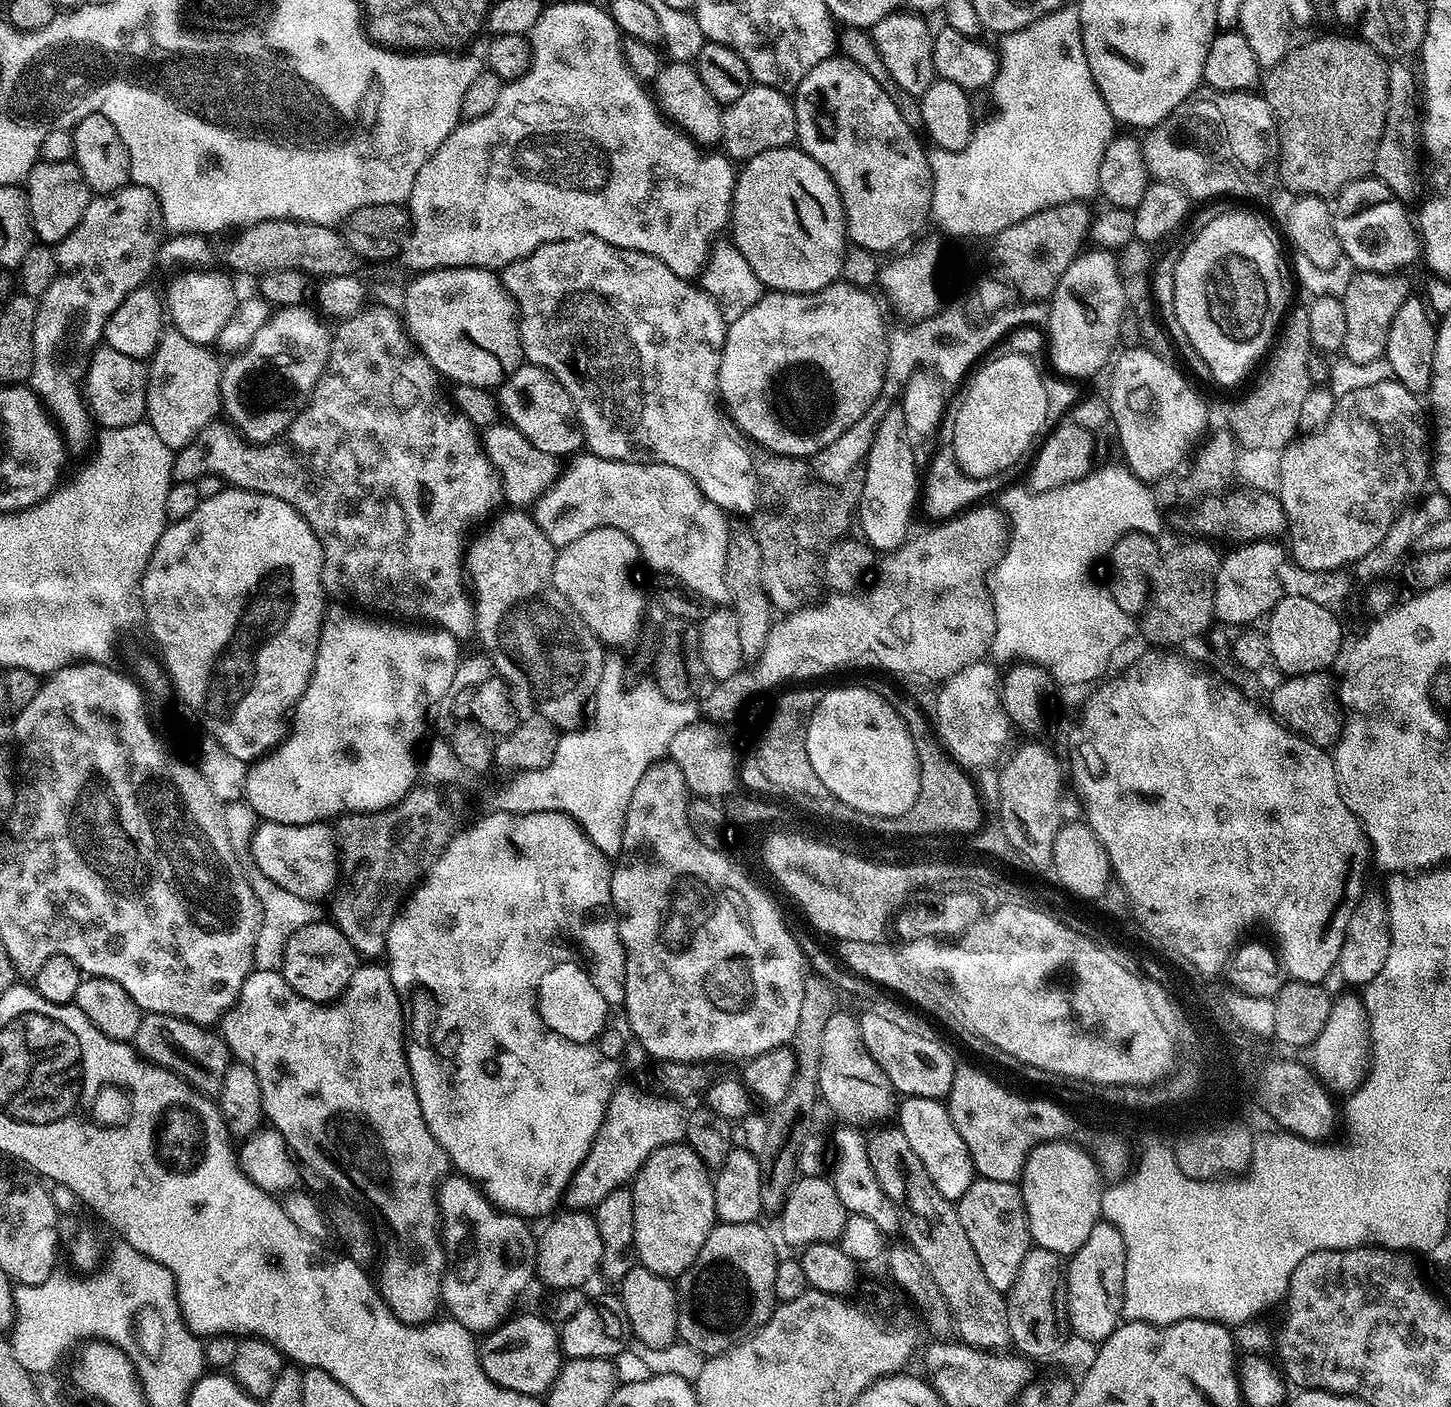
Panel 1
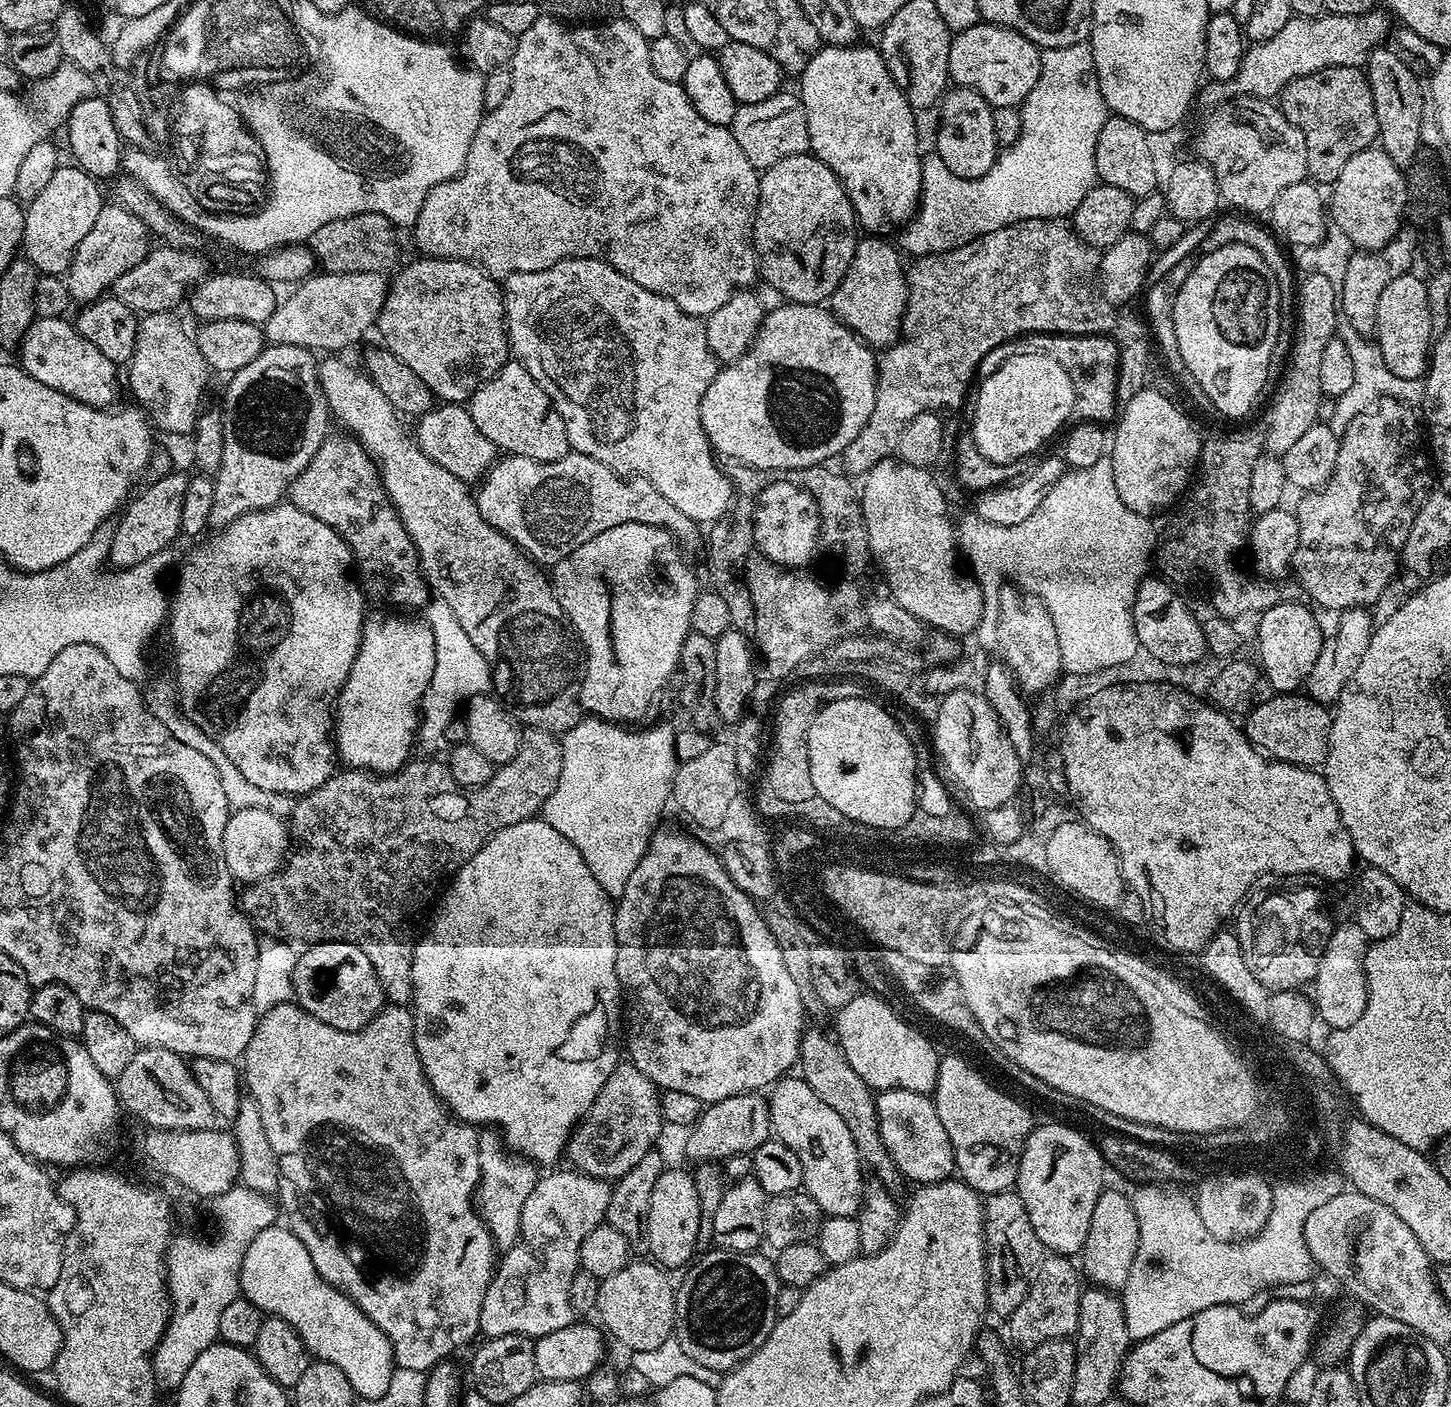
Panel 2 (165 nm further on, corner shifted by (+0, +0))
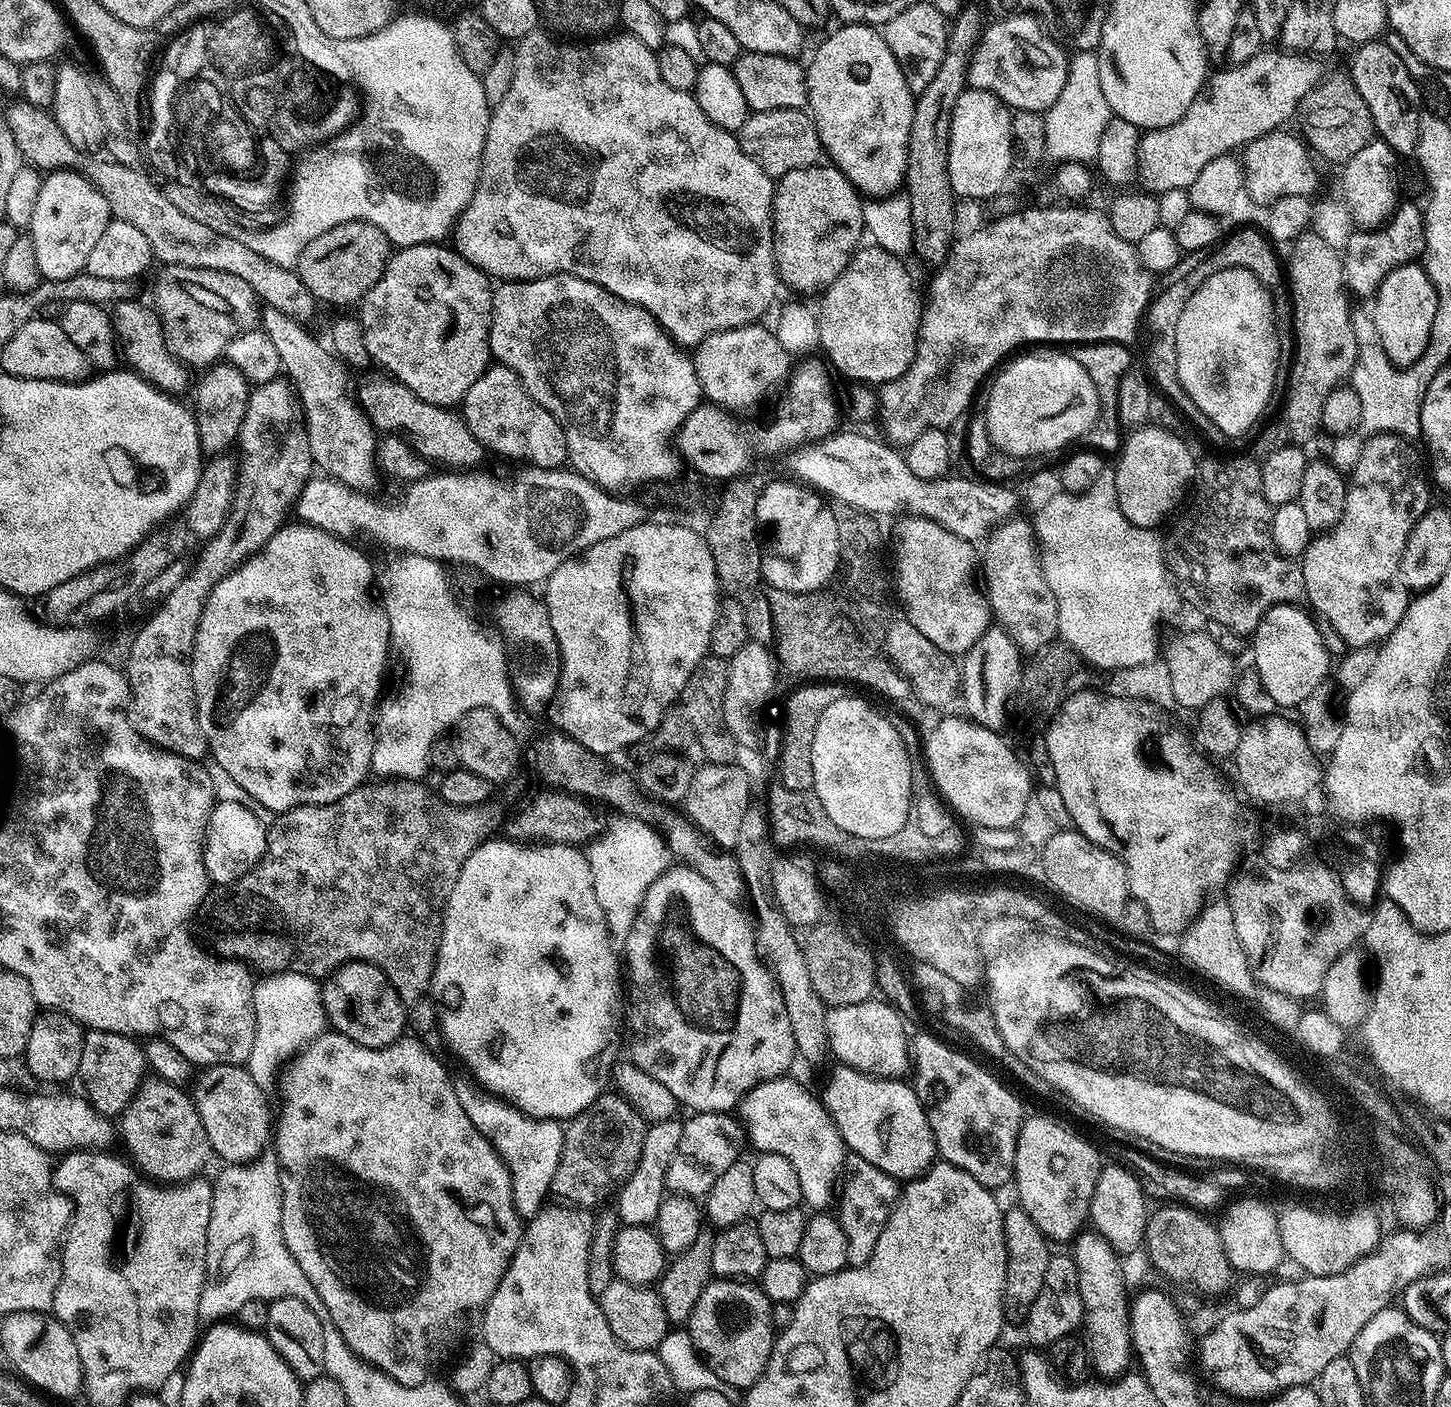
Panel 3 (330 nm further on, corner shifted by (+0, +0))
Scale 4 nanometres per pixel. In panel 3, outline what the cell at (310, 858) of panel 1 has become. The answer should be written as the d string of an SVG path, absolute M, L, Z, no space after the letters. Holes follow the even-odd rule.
M216 802L208 816L208 831L204 834L204 865L208 871L209 881L216 886L231 886L245 876L264 856L268 834L265 821L256 817L257 813L246 806L238 806L238 802Z

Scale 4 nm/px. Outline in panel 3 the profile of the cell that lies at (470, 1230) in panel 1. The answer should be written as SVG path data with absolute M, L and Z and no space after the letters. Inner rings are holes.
M468 1080L455 1081L458 1102L462 1102L466 1118L470 1118L473 1126L492 1143L492 1149L504 1159L504 1165L512 1176L514 1206L521 1218L530 1221L545 1207L544 1199L549 1199L554 1170L558 1170L558 1162L562 1158L564 1128L558 1120L527 1116L515 1104L493 1094L479 1083L473 1083Z

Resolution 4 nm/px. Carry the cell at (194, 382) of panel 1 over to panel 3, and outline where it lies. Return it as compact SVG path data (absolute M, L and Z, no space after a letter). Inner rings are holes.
M133 298L111 305L110 315L123 359L124 356L128 359L127 367L136 375L163 386L169 393L180 394L188 384L189 369L181 364L166 346L160 318L155 311L149 305L147 308L139 298Z

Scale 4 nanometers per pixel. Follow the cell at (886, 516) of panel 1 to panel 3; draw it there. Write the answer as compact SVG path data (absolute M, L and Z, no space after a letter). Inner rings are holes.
M923 518L905 519L904 529L900 532L900 541L896 544L896 570L894 566L894 588L900 591L900 600L904 603L903 611L908 620L930 642L938 646L938 650L960 658L968 649L974 646L985 629L990 626L990 609L985 593L979 587L972 585L972 563L977 563L978 552L973 541L958 538L941 524Z

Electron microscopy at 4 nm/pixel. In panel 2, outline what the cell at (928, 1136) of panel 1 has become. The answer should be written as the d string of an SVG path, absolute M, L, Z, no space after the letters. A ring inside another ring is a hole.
M890 1088L881 1091L876 1096L876 1113L880 1137L894 1162L900 1170L900 1175L905 1181L913 1185L937 1184L940 1180L947 1180L956 1172L956 1155L952 1149L950 1138L946 1134L946 1126L942 1126L942 1118L938 1118L935 1103L923 1092L911 1092L901 1088Z

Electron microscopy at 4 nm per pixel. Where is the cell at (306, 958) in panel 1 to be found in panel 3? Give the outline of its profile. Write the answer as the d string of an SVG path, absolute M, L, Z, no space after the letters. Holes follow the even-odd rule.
M349 960L323 981L320 997L324 1002L327 1023L362 1046L385 1048L405 1035L408 1010L402 998L398 998L398 990L394 990L378 966L364 960Z

